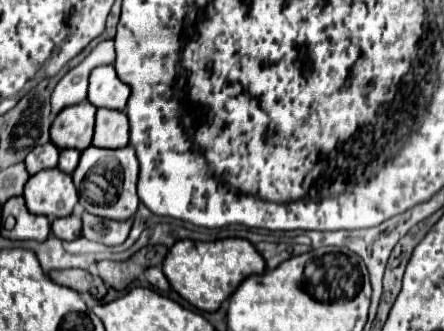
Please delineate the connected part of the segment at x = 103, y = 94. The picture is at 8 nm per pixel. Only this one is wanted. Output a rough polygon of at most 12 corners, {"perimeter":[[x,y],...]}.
{"perimeter":[[99,66],[89,78],[87,100],[123,110],[129,86],[115,68]]}

